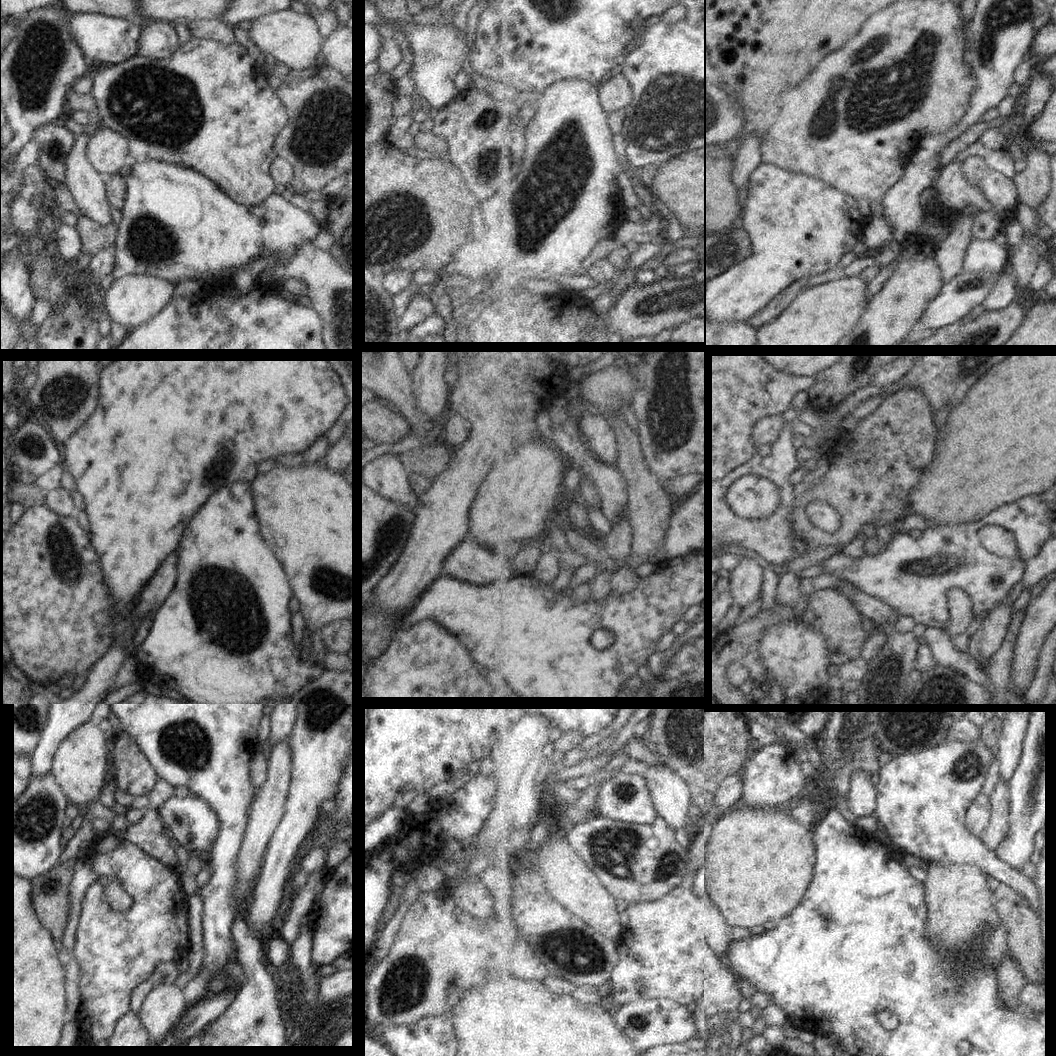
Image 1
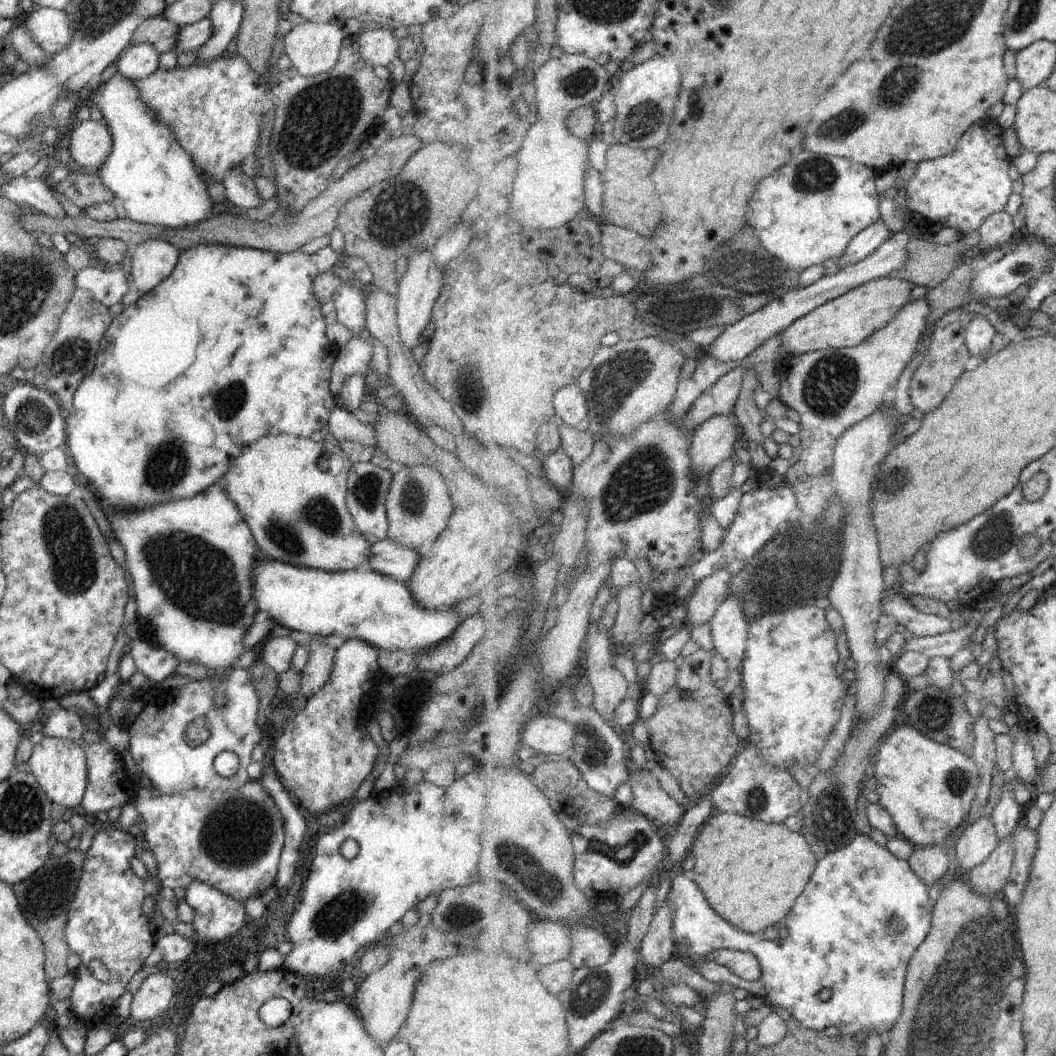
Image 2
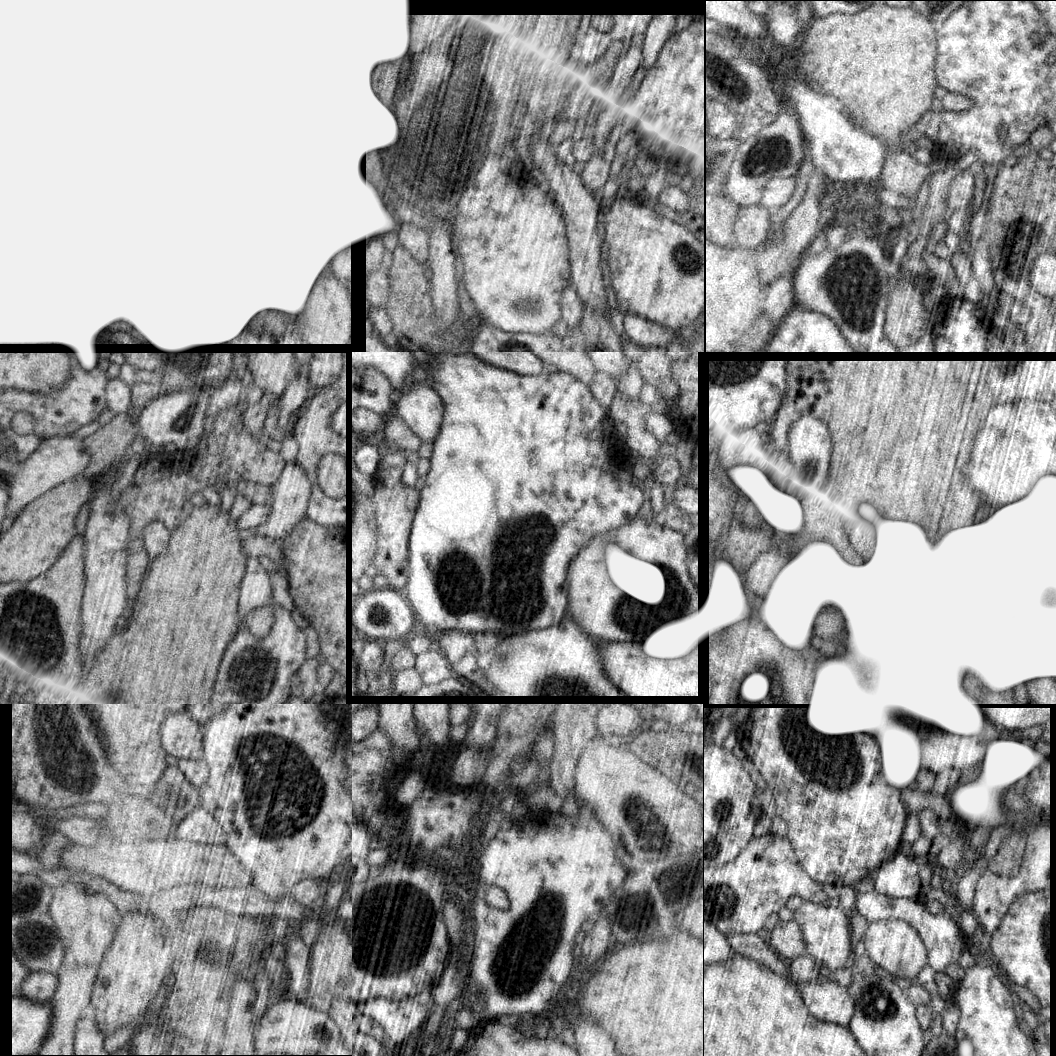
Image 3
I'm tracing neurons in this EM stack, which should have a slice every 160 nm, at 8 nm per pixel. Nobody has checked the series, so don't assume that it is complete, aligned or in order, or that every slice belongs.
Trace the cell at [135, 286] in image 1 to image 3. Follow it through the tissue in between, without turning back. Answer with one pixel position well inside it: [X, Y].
[419, 405]

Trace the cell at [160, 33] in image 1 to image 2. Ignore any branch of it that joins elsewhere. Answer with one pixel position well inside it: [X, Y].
[139, 61]

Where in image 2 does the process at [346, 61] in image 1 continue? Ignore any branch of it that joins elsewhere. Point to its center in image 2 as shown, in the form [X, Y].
[378, 48]

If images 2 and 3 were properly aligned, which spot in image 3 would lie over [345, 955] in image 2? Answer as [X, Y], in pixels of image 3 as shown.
[539, 996]

